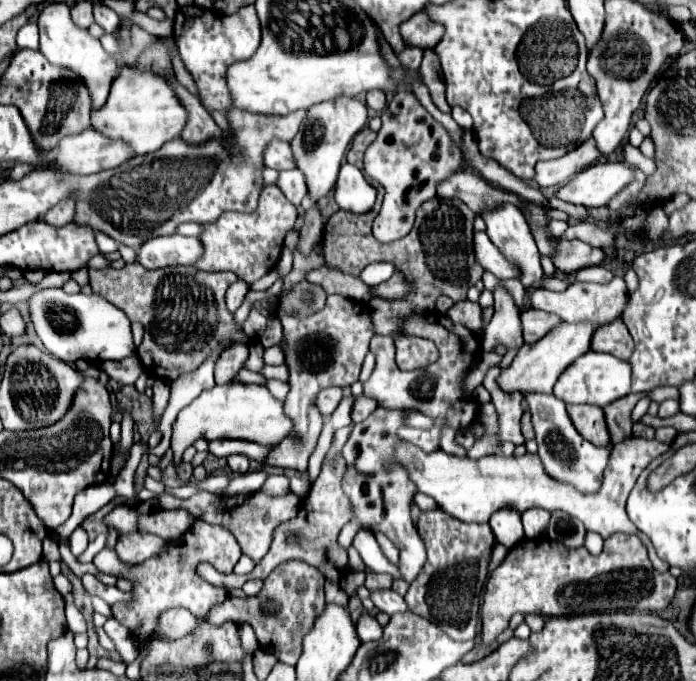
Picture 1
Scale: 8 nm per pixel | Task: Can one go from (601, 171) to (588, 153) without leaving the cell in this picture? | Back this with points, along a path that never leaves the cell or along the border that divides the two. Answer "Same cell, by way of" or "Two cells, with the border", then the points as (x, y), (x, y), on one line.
Two cells, with the border (557, 189), (571, 179), (574, 179), (574, 176), (577, 176), (582, 170), (603, 159)

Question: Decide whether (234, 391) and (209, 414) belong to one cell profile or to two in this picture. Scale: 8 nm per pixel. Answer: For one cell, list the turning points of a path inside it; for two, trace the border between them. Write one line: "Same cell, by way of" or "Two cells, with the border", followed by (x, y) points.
Same cell, by way of (223, 413)

